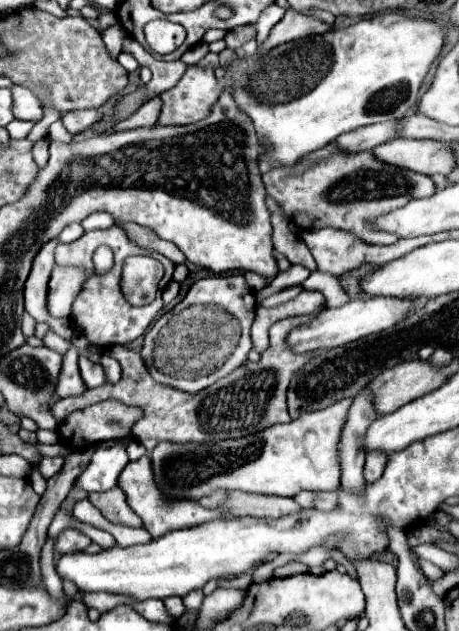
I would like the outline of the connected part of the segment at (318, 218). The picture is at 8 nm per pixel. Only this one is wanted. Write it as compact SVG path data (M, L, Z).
M336 141L308 153L292 167L272 167L262 175L262 179L266 193L280 203L298 229L336 227L352 231L358 235L358 239L376 245L390 245L400 237L374 229L374 217L382 217L412 199L422 199L436 193L436 185L428 175L398 169L396 165L384 165L384 161L378 161L370 149L346 153L344 149L338 149Z

